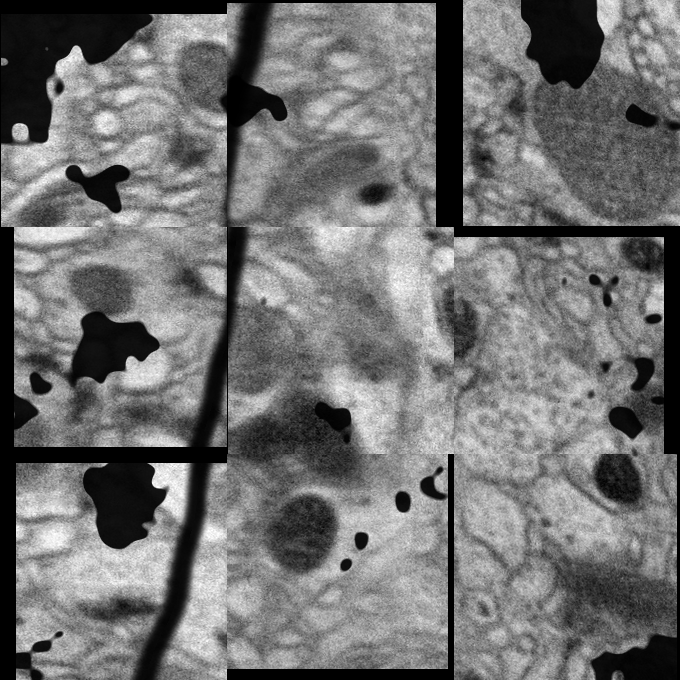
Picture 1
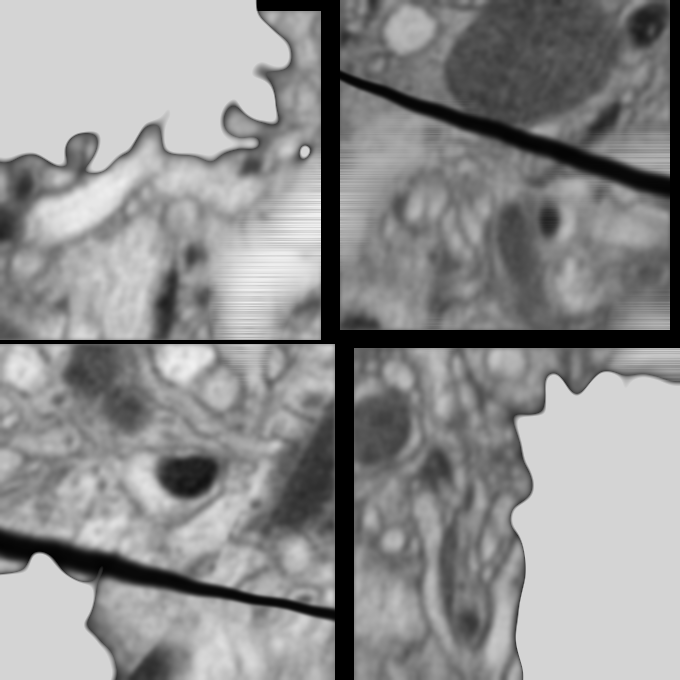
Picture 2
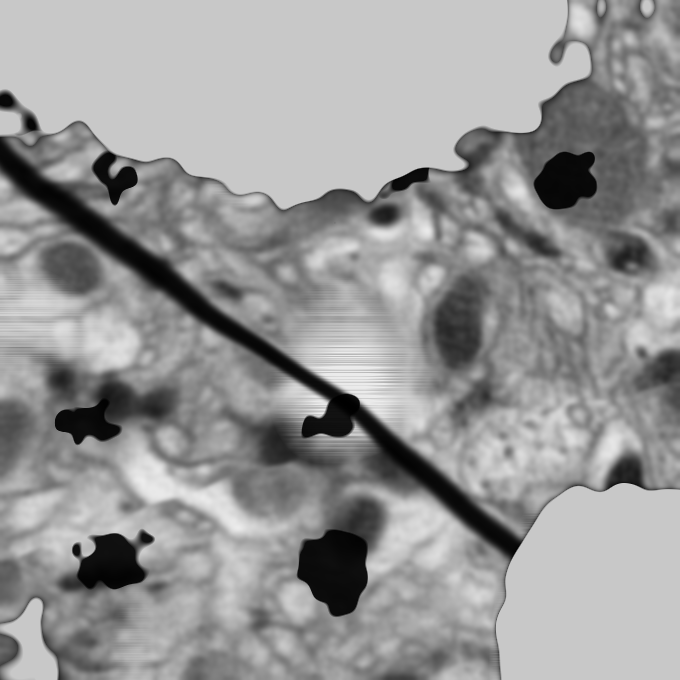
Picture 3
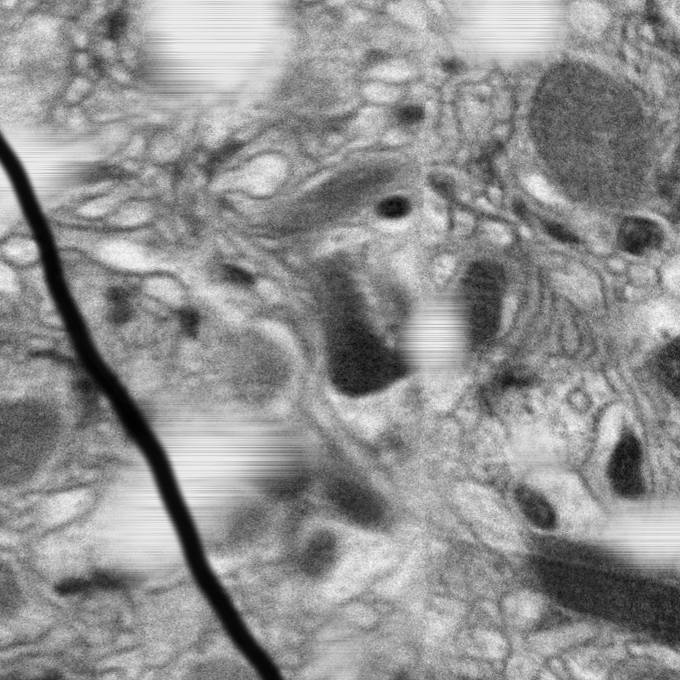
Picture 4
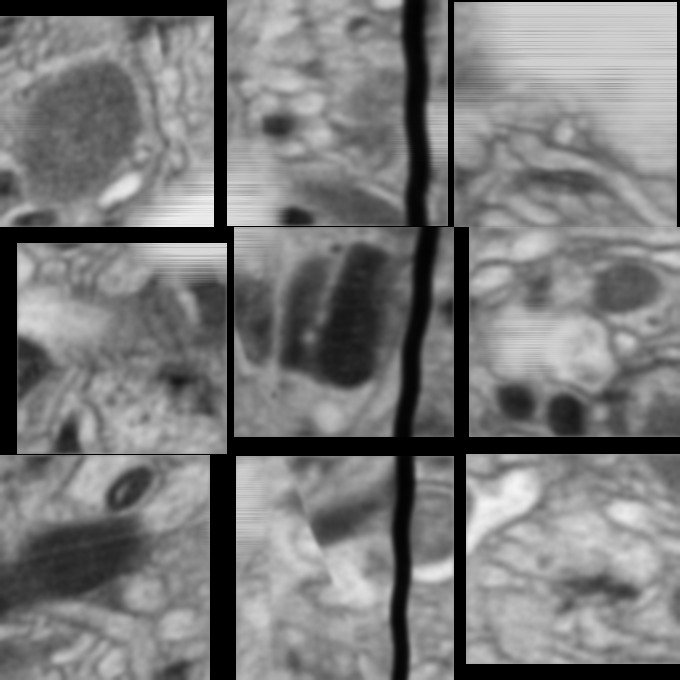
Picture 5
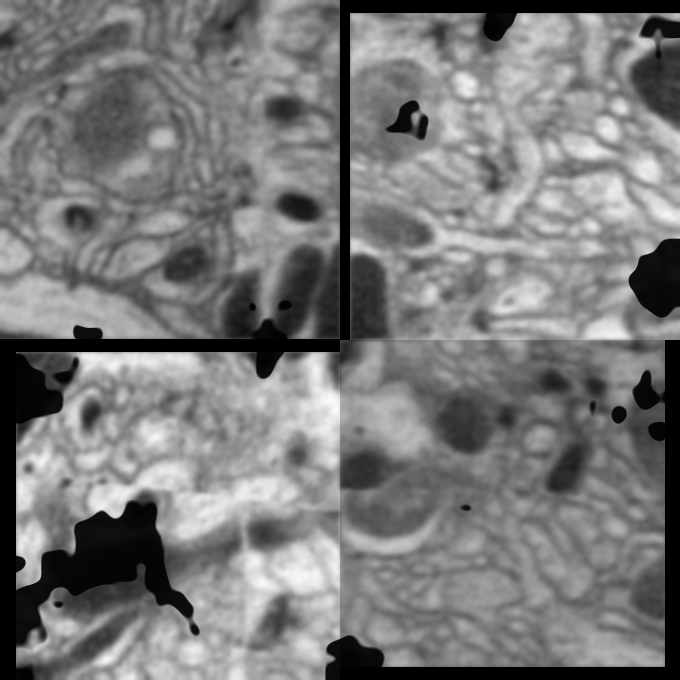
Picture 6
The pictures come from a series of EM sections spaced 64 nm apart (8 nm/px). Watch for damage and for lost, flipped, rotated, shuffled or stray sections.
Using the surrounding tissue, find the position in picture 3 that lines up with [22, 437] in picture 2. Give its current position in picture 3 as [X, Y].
[598, 327]

